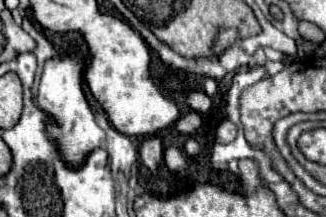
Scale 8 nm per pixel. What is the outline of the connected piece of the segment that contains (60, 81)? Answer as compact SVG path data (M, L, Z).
M74 53L66 57L54 57L46 61L44 73L40 79L40 91L38 91L38 107L48 113L48 123L46 123L46 133L58 147L60 159L70 167L70 169L80 169L88 155L96 151L104 139L106 133L100 129L100 125L94 121L94 115L88 107L88 101L82 91L82 67L84 67L84 57Z

